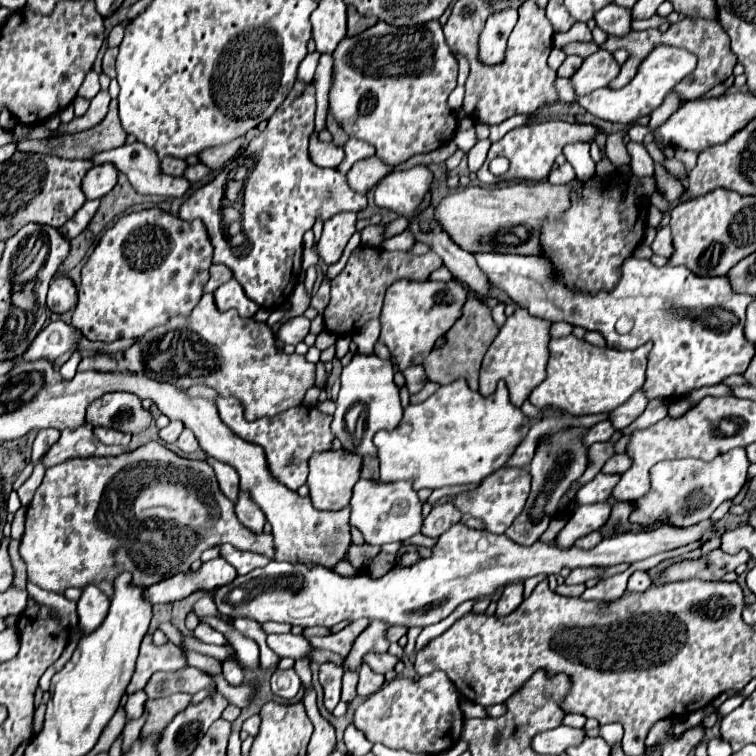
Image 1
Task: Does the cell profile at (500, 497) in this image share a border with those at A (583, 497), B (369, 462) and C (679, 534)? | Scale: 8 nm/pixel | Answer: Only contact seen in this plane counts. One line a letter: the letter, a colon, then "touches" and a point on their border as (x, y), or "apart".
A: apart
B: apart
C: touches (494, 534)

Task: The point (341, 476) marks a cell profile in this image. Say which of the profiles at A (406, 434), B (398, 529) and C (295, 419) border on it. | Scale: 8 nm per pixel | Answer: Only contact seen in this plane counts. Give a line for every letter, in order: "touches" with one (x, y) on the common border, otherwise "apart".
A: apart
B: touches (351, 492)
C: touches (310, 458)

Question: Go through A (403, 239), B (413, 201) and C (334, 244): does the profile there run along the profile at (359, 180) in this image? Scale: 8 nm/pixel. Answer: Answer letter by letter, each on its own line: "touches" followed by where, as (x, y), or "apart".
A: apart
B: touches (384, 176)
C: apart

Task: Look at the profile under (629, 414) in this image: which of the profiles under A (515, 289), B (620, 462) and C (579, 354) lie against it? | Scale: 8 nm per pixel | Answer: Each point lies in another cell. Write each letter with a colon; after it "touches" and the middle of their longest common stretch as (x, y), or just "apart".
A: touches (644, 395)
B: apart
C: touches (624, 402)

